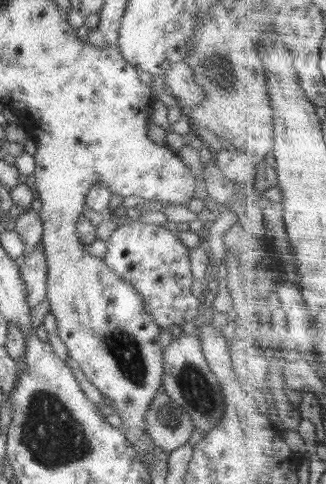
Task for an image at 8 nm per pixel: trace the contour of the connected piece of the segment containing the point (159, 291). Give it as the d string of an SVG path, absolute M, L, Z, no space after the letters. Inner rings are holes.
M137 219L118 225L111 238L107 240L107 252L104 264L112 272L116 272L122 280L132 284L132 288L142 297L148 314L154 318L161 330L172 330L174 326L184 326L186 322L194 321L200 314L200 297L194 296L190 287L194 284L190 266L190 249L186 243L170 232L164 225L149 224Z

